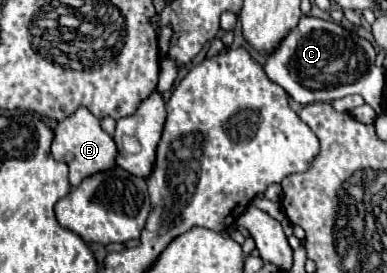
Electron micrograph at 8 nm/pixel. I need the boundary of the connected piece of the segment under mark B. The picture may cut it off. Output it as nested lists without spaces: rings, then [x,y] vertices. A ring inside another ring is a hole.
[[[79,107],[69,119],[57,121],[55,129],[53,129],[53,143],[51,143],[51,155],[57,161],[65,161],[69,165],[69,183],[71,187],[77,187],[77,183],[81,183],[81,179],[97,173],[97,171],[105,171],[115,167],[115,157],[117,157],[117,145],[113,141],[111,135],[107,135],[101,125],[99,119],[85,107]]]

